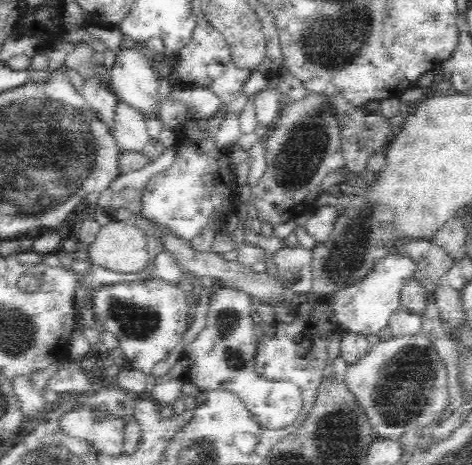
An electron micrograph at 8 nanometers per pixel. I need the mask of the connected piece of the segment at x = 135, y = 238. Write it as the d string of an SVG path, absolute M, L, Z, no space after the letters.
M132 220L110 221L89 245L88 261L120 274L141 273L148 264L146 236Z

